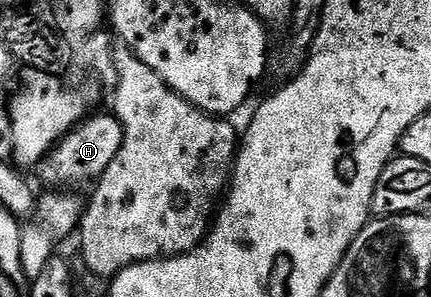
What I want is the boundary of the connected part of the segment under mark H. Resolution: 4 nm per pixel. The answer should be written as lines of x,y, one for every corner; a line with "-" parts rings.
105,111
98,117
86,116
81,124
77,125
56,145
50,149
48,155
35,166
35,173
49,191
73,191
76,185
85,185
96,182
111,167
111,159
119,155
119,147
123,143
121,124
112,112

